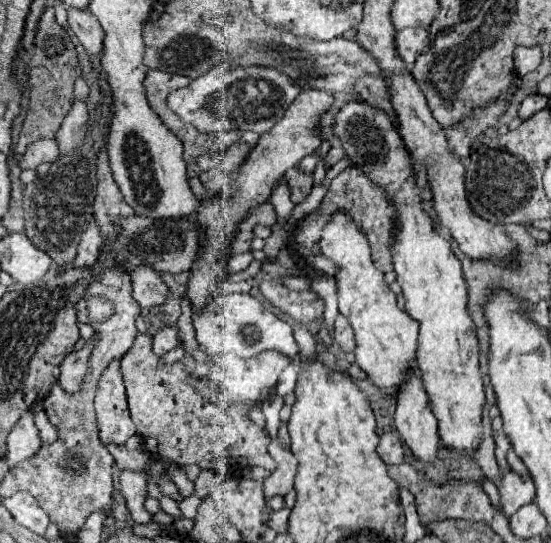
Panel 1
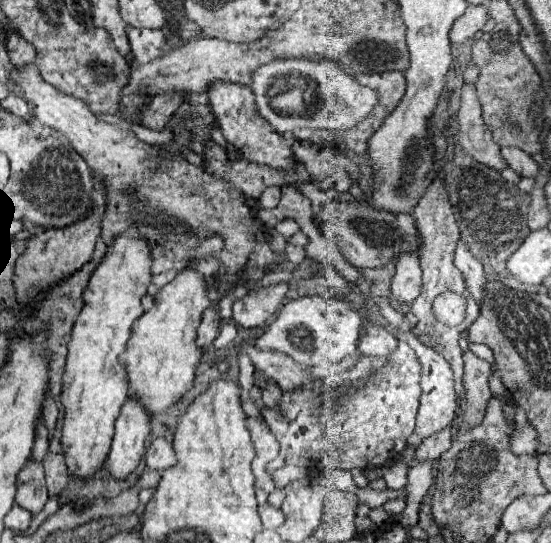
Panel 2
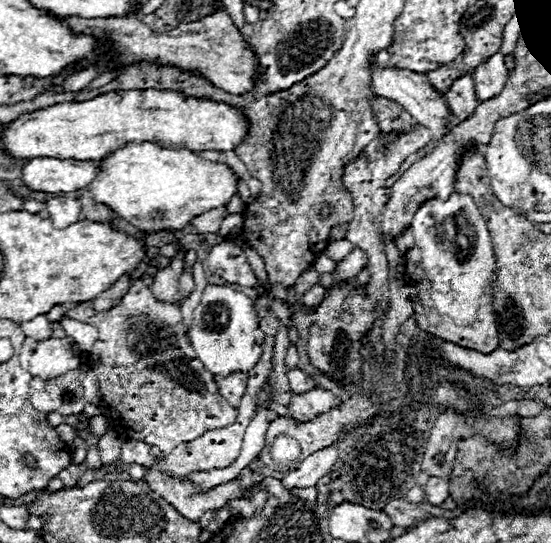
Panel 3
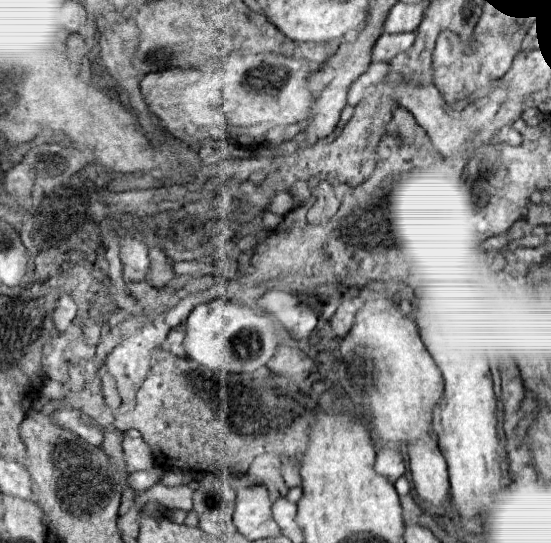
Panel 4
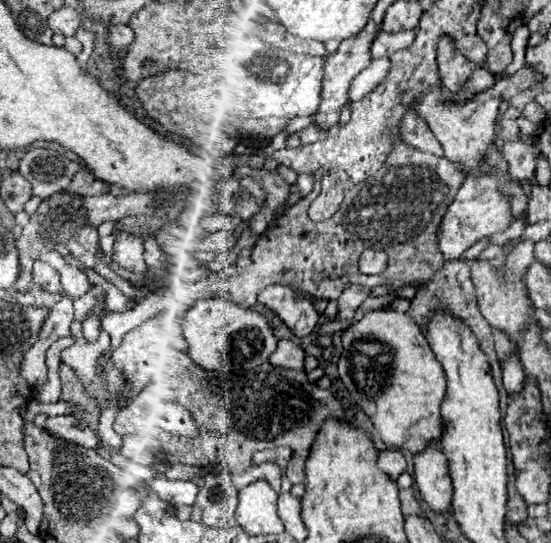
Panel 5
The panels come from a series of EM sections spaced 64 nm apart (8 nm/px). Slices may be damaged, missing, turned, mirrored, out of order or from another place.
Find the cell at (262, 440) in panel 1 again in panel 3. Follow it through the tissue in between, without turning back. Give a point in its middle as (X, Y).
(153, 388)

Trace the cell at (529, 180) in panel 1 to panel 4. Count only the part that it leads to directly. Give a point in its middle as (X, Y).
(500, 179)

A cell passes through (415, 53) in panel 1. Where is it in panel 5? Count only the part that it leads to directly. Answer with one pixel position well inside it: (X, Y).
(386, 44)

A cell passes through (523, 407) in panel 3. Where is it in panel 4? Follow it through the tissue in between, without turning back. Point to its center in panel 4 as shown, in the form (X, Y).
(77, 49)

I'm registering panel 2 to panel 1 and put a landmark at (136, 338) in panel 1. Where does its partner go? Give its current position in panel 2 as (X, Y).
(414, 338)

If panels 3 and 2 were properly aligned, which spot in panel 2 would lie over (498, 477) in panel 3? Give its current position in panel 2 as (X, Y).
(531, 109)

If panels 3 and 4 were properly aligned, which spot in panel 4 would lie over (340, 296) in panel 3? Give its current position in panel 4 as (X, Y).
(235, 214)

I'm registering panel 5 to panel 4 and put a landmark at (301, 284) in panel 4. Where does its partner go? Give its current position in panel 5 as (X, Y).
(303, 280)

